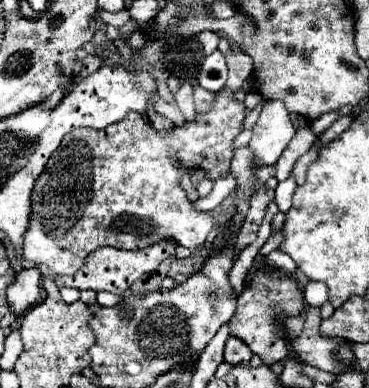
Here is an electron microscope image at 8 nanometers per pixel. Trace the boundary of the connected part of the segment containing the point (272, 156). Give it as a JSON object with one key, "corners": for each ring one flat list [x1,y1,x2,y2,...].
{"corners":[[267,100,257,124,253,126,253,136,249,142,249,148,255,154,255,162,259,166,275,164,293,136,295,126,287,108,279,100]]}

